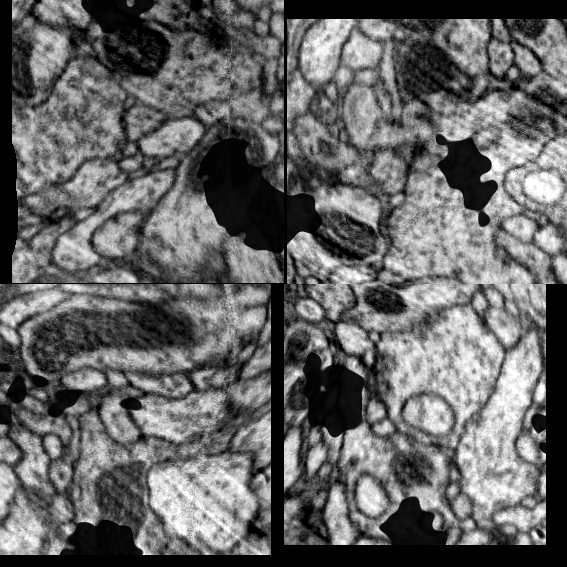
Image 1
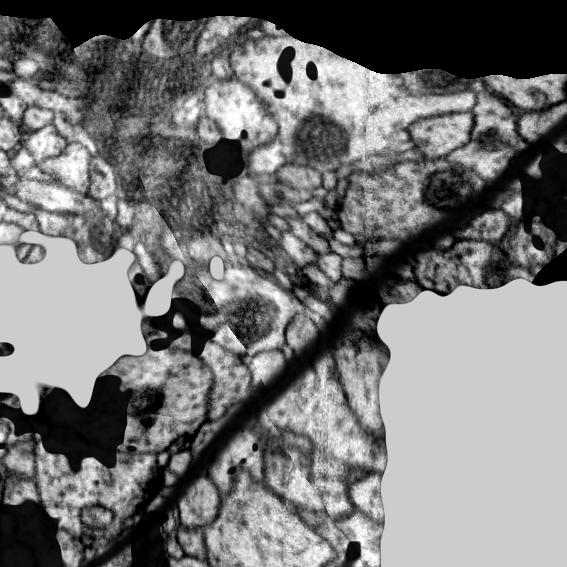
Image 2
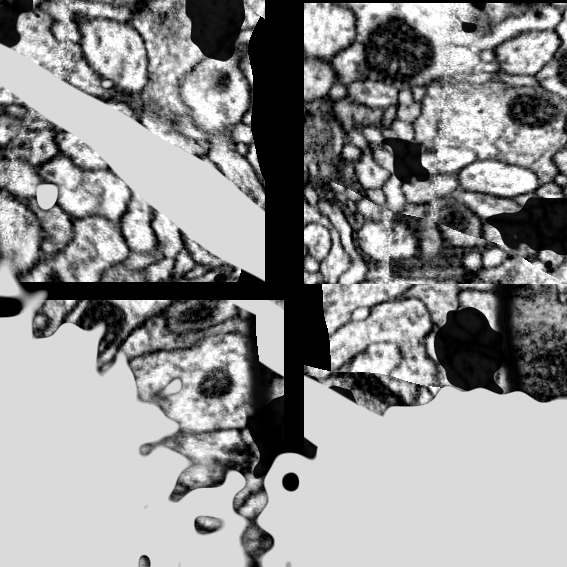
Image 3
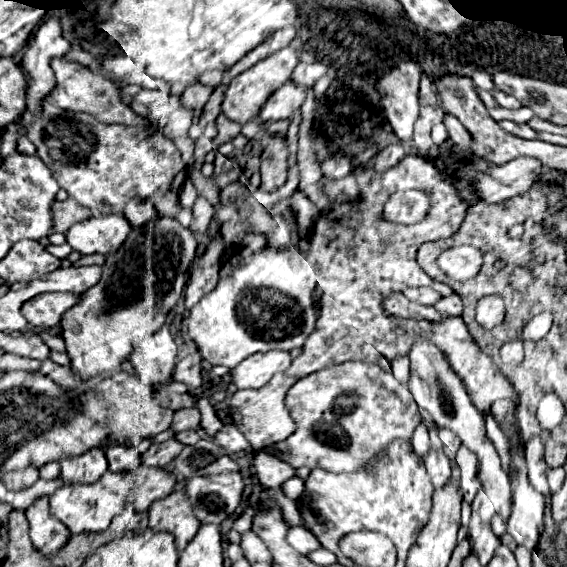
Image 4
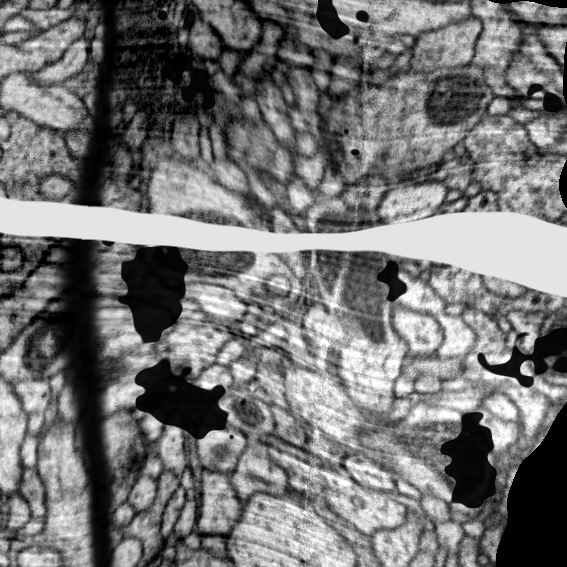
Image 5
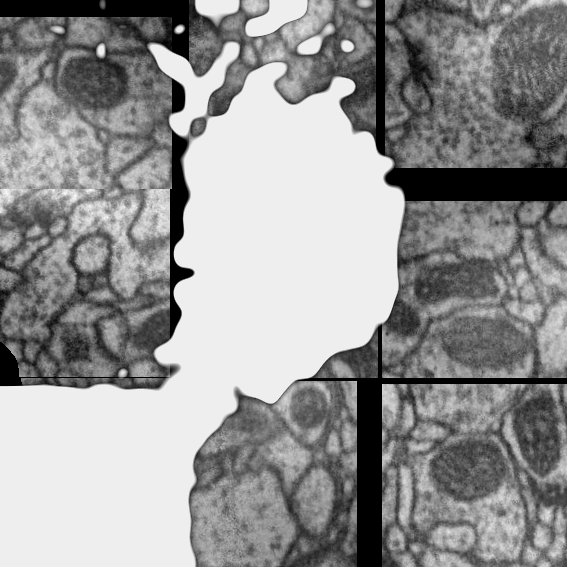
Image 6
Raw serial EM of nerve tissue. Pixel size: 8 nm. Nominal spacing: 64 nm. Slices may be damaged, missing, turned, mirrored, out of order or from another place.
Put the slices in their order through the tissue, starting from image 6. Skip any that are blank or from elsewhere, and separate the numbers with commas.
6, 1, 4, 5, 2, 3

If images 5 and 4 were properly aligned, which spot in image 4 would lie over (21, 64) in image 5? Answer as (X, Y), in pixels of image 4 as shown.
(520, 156)

